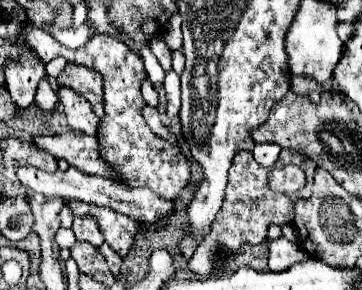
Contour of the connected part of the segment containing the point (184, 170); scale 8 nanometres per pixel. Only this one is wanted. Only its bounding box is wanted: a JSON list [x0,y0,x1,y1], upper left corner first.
[26,27,192,199]

